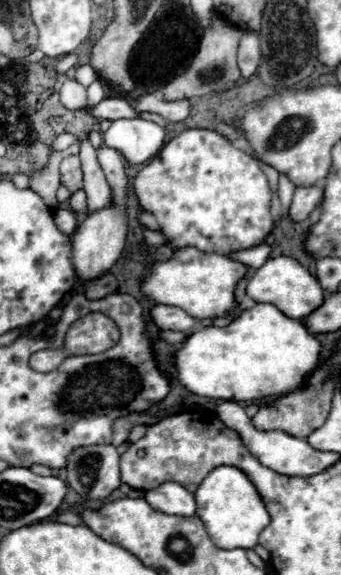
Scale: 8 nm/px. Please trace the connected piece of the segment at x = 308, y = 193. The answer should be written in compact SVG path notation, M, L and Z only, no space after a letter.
M298 187L290 205L290 217L294 221L306 221L310 213L324 203L324 189L314 187Z

